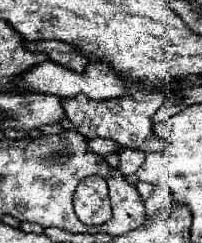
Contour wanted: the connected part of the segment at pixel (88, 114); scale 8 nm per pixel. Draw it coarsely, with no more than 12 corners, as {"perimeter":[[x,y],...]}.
{"perimeter":[[163,91],[93,101],[63,99],[65,115],[87,139],[157,153],[151,129]]}

